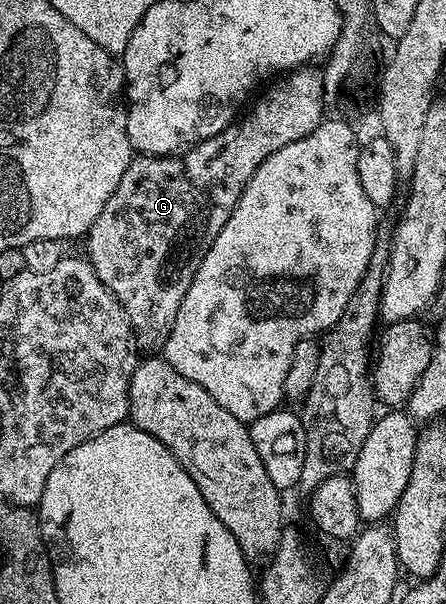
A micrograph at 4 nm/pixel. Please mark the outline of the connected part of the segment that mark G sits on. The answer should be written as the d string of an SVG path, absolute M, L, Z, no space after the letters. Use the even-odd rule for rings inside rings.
M314 68L291 70L281 80L275 81L275 86L255 104L251 114L243 113L228 128L191 149L185 155L186 166L178 156L138 154L131 158L128 172L124 172L120 184L116 184L116 192L112 192L108 204L104 204L104 212L96 216L92 228L84 236L84 254L90 267L122 305L143 351L158 352L165 347L172 324L176 324L176 312L180 312L184 292L188 292L208 248L216 236L220 236L220 228L228 224L228 216L232 216L256 168L260 168L272 152L280 152L284 144L308 136L323 122L322 102L326 94L322 74L310 69Z

